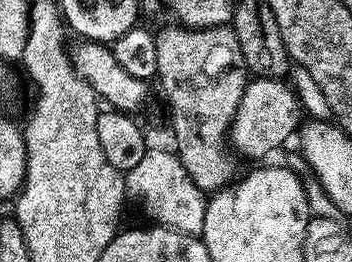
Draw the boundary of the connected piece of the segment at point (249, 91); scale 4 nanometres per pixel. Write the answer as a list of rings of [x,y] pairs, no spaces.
[[[254,78],[246,82],[241,92],[241,103],[231,124],[231,139],[233,147],[241,155],[246,155],[253,161],[261,161],[264,155],[272,153],[276,147],[281,147],[289,138],[294,138],[297,123],[297,105],[299,98],[292,86],[285,79]]]

